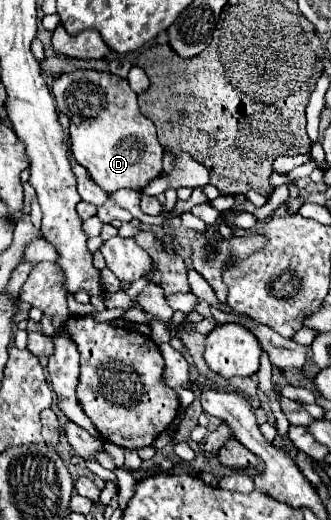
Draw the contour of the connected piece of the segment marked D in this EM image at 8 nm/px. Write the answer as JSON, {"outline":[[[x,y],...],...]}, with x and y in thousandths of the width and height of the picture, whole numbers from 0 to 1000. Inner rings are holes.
{"outline":[[[221,137],[166,152],[160,187],[172,210],[215,229],[215,267],[221,267],[221,298],[239,317],[251,317],[281,348],[317,367],[353,367],[372,360],[432,367],[468,340],[486,337],[486,298],[492,287],[468,260],[468,240],[444,229],[414,202],[414,179],[384,163],[384,152],[360,152],[341,140],[317,137]]]}

